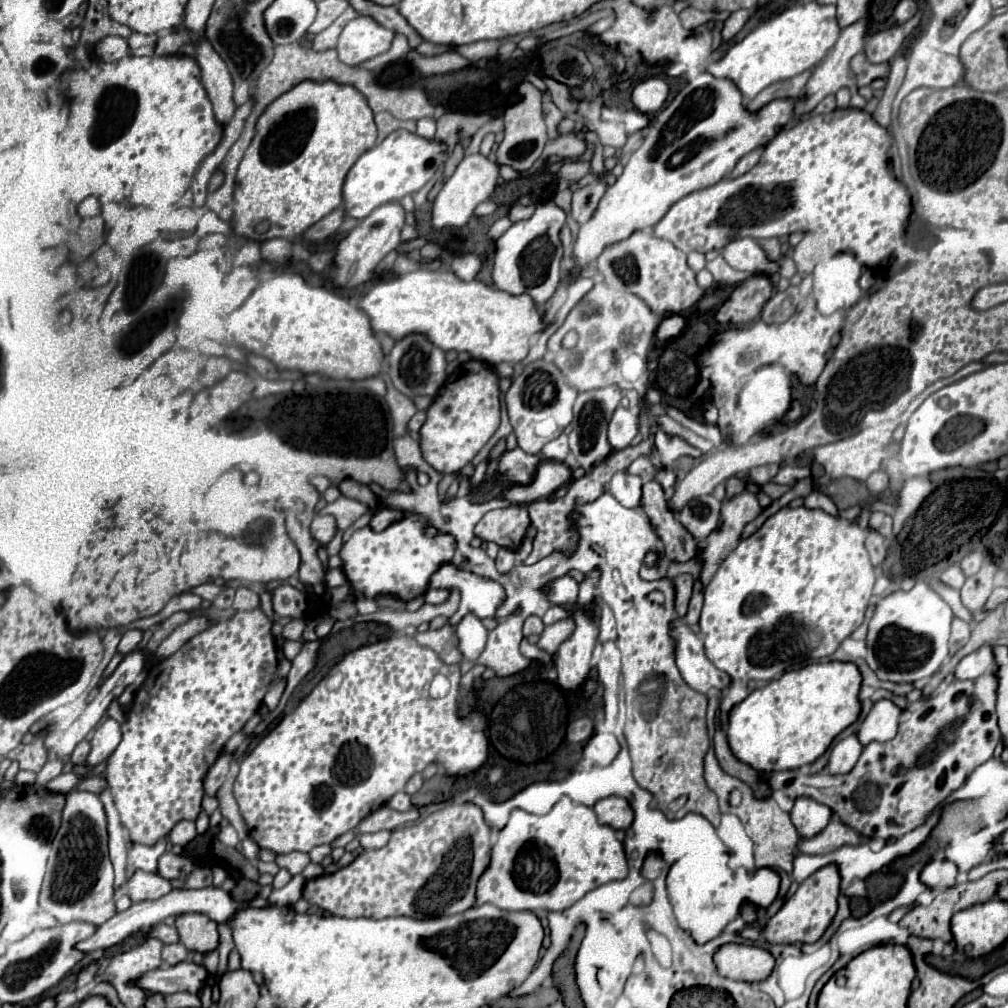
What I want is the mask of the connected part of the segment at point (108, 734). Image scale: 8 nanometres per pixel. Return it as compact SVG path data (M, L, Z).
M107 718L97 730L91 740L91 752L87 756L87 766L97 766L105 762L121 742L121 724L113 718Z

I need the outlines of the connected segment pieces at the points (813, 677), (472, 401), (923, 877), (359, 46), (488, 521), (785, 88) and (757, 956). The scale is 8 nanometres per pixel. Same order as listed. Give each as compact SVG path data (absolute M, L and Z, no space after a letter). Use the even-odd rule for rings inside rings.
M815 662L785 672L729 710L727 740L731 752L757 772L795 770L813 764L831 740L857 720L859 688L861 674L851 662Z
M479 360L461 364L437 392L433 404L427 408L427 420L419 430L421 454L439 474L459 472L469 464L485 442L499 428L499 378L495 370Z
M933 856L919 872L919 880L931 890L945 890L955 884L957 866L945 856Z
M357 16L339 34L339 60L347 66L359 66L389 50L395 32L389 32L369 16Z
M511 506L505 510L489 512L475 528L475 534L481 540L495 542L499 546L517 550L525 538L529 526L529 516L525 506Z
M805 72L805 74L799 74L795 78L775 82L769 88L765 88L763 92L759 92L753 100L747 100L745 108L749 112L759 112L771 100L777 100L777 98L797 98L801 94L801 90L803 90L803 84L809 80L809 76L811 76L811 72Z
M725 944L713 954L715 968L721 976L743 982L759 982L767 978L775 966L775 958L757 946Z

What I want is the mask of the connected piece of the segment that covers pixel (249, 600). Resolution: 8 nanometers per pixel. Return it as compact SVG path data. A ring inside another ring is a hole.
M243 592L237 596L237 602L235 602L237 610L253 610L259 606L259 596L255 592Z

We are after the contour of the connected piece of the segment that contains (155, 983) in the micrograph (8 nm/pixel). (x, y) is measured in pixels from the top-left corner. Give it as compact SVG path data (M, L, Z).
M185 960L175 966L163 966L163 968L151 970L139 980L129 982L129 984L145 992L151 992L151 994L157 992L163 996L183 992L183 990L197 994L205 986L205 978L207 978L207 970L203 966L199 966L193 960Z

